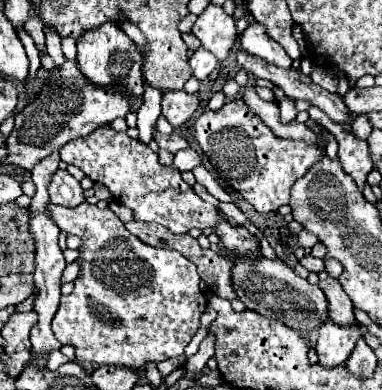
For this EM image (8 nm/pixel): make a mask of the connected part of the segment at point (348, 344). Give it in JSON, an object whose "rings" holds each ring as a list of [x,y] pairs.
{"rings":[[[326,319],[320,327],[316,353],[320,357],[322,367],[338,367],[348,359],[352,353],[352,347],[356,341],[366,333],[366,327],[358,321],[350,323],[348,327],[340,327],[338,323],[332,323],[332,319]]]}

